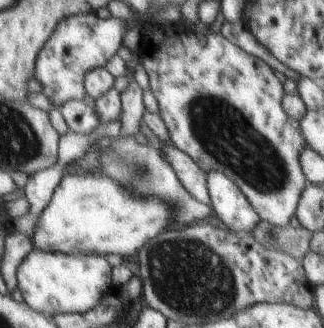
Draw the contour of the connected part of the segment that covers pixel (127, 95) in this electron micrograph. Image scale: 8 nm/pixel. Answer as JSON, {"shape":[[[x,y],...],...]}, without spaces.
{"shape":[[[130,79],[129,85],[121,95],[123,110],[121,110],[120,136],[135,135],[141,126],[142,114],[145,112],[143,90],[135,79]]]}

